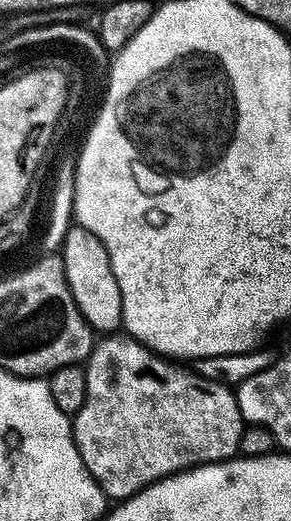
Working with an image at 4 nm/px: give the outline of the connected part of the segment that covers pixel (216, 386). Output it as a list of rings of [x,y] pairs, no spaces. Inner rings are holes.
[[[103,336],[91,347],[91,354],[87,357],[85,369],[87,371],[87,387],[85,388],[85,404],[73,415],[73,433],[75,443],[81,452],[81,460],[87,471],[97,480],[103,493],[111,500],[132,498],[137,492],[141,492],[149,484],[157,480],[167,478],[170,474],[178,474],[180,470],[189,470],[192,466],[202,466],[204,462],[224,462],[226,458],[233,458],[239,454],[241,444],[241,432],[244,428],[243,413],[235,399],[235,390],[230,385],[222,382],[207,380],[194,369],[186,370],[186,365],[178,361],[164,358],[161,354],[154,354],[148,346],[141,345],[136,338],[122,336]]]

